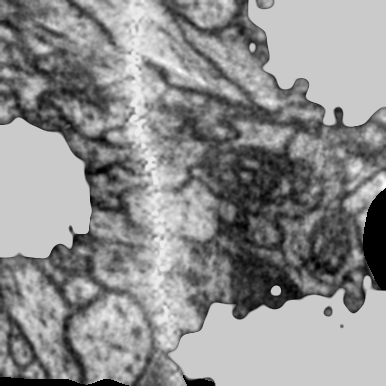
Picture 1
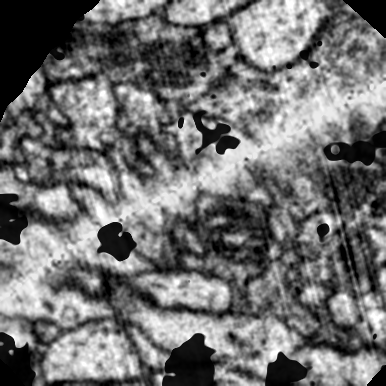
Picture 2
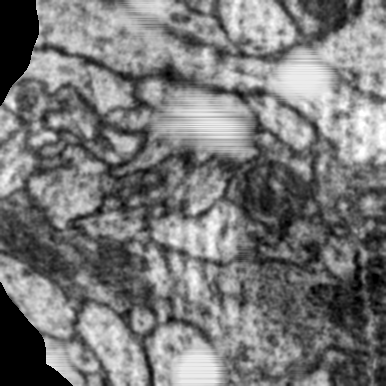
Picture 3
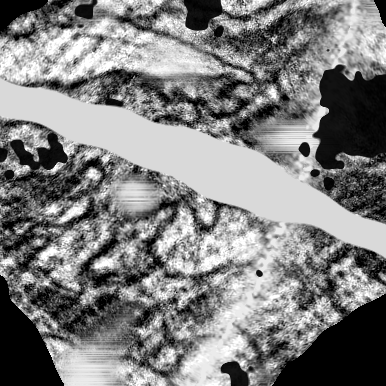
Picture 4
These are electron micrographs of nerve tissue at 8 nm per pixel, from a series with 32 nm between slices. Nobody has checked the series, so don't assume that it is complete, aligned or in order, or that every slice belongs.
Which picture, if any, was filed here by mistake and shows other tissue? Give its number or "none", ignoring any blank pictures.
none

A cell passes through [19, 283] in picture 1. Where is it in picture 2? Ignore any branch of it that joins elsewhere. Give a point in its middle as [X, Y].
[201, 1]

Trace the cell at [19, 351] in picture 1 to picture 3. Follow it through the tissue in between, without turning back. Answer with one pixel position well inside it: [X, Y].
[82, 358]

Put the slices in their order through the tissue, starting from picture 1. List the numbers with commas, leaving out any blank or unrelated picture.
1, 4, 2, 3

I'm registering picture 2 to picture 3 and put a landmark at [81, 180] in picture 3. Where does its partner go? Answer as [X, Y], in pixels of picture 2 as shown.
[87, 118]

